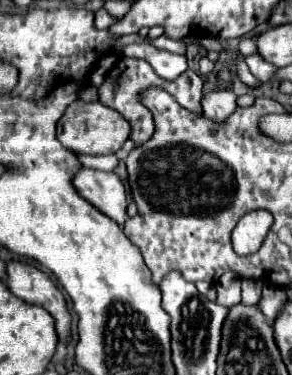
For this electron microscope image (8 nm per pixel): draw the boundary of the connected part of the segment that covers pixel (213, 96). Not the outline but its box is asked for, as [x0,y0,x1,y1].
[201,91,237,121]

